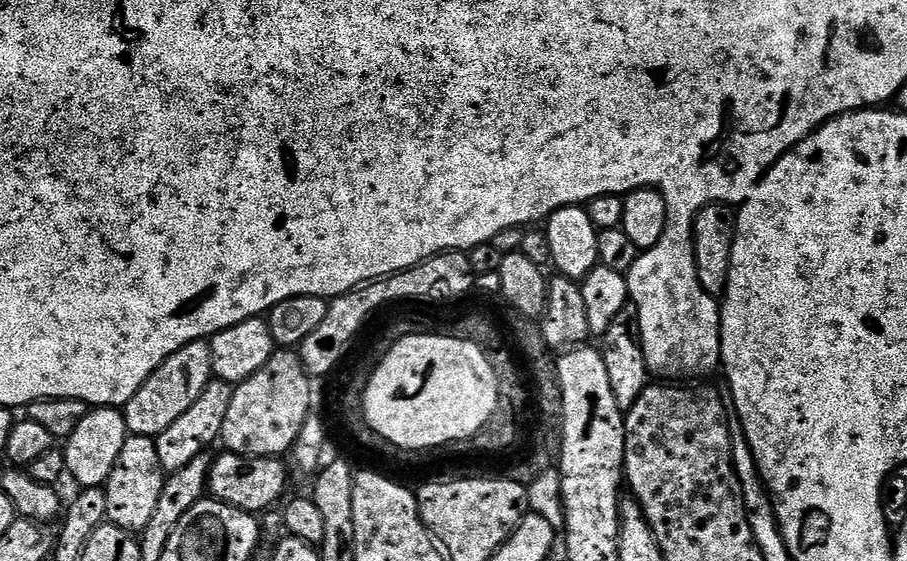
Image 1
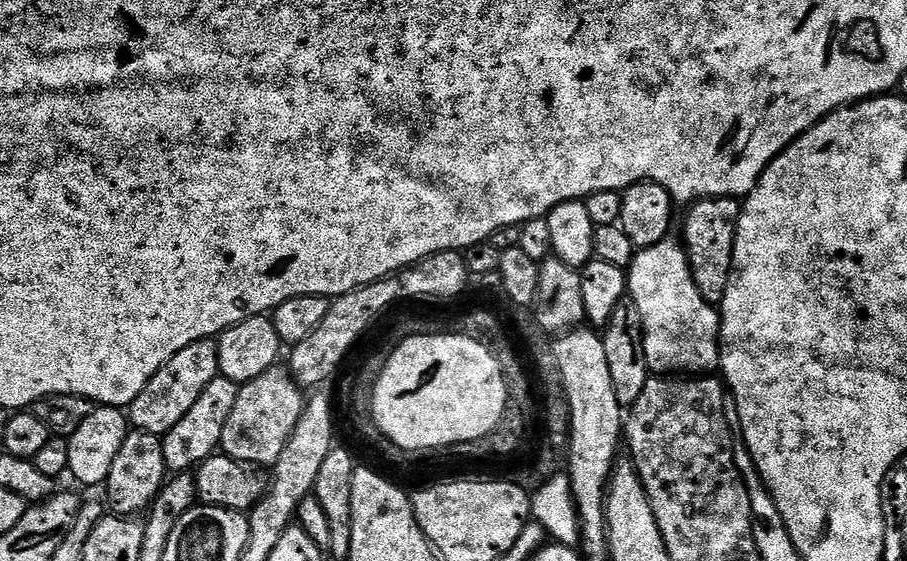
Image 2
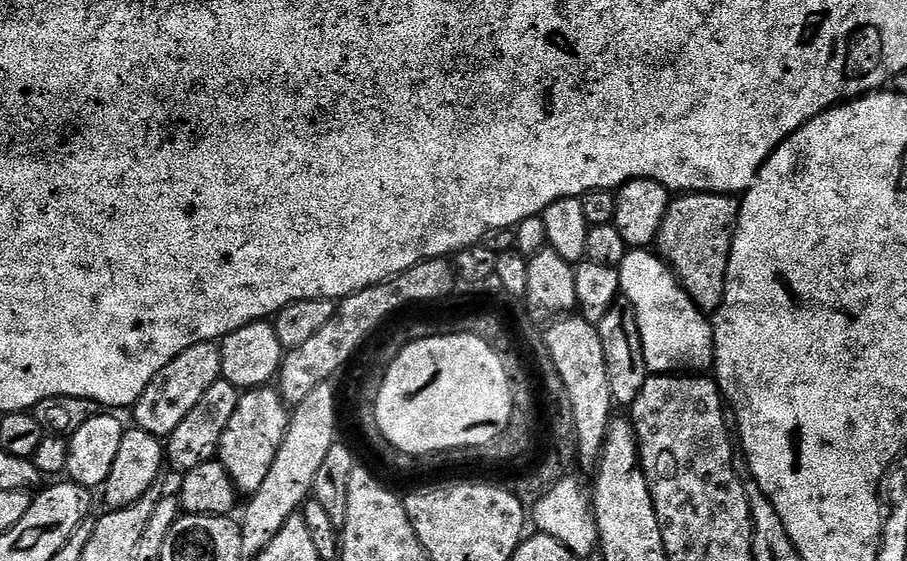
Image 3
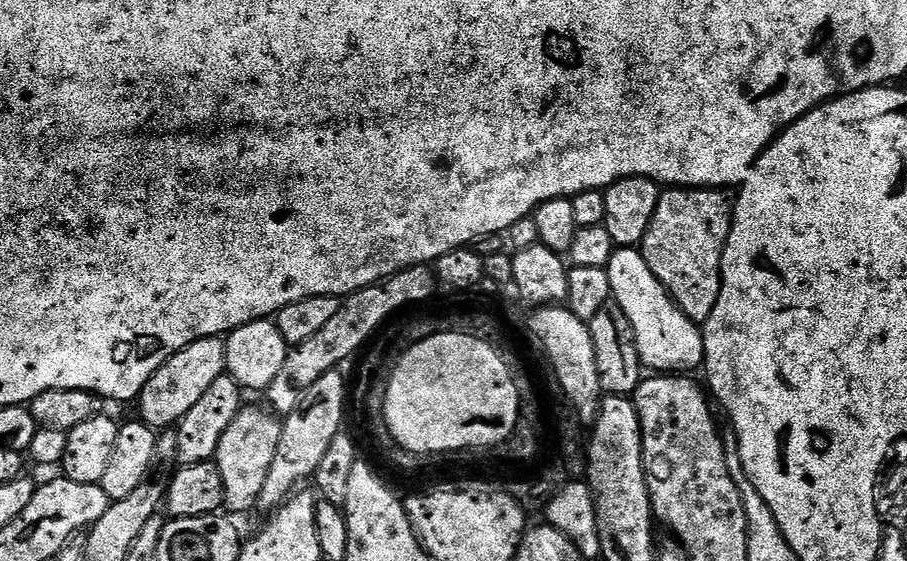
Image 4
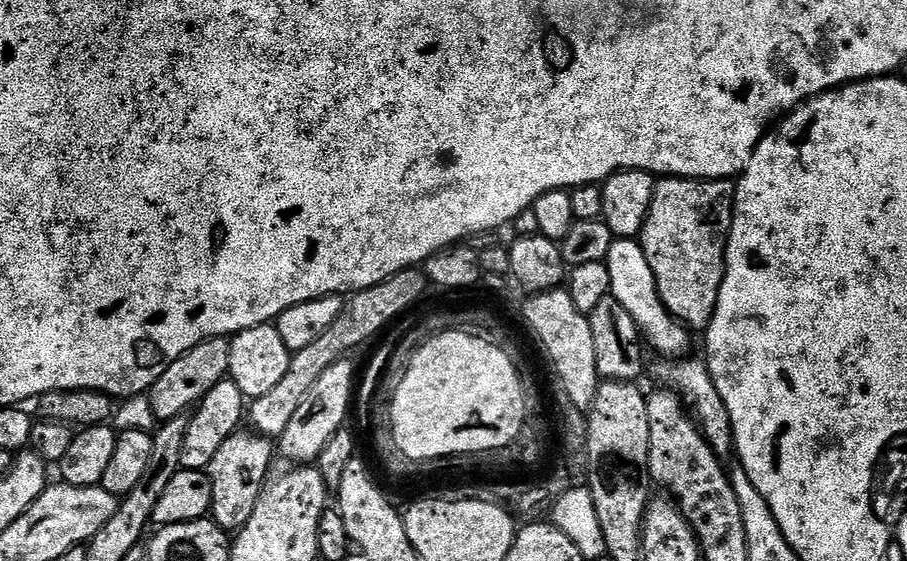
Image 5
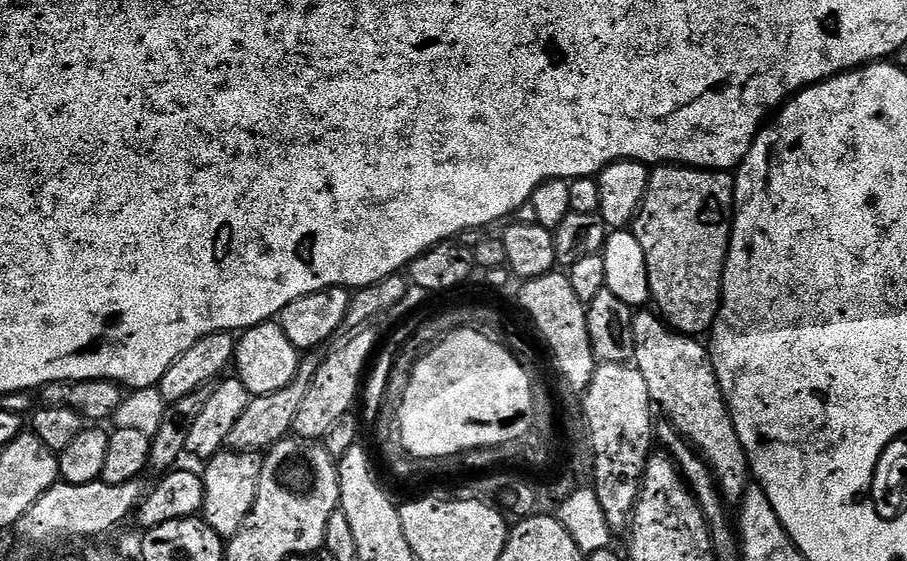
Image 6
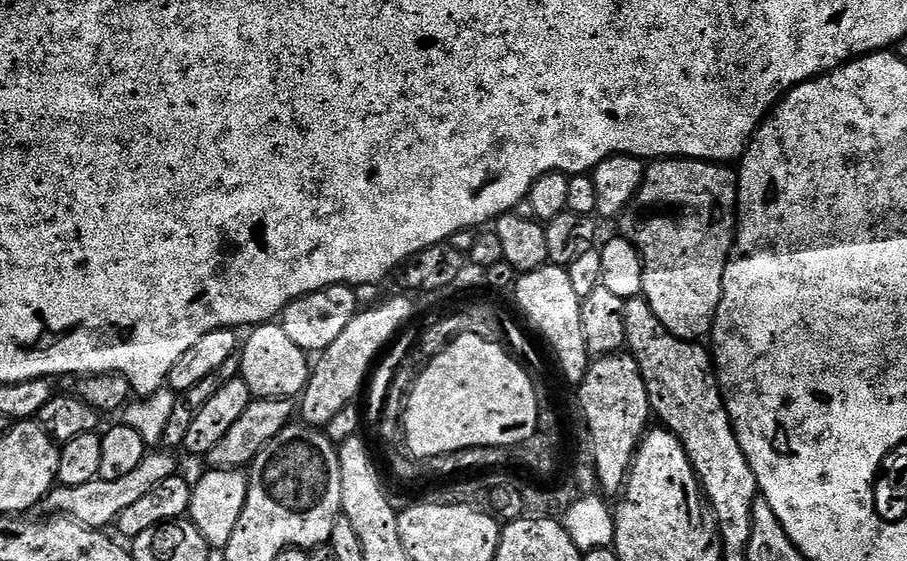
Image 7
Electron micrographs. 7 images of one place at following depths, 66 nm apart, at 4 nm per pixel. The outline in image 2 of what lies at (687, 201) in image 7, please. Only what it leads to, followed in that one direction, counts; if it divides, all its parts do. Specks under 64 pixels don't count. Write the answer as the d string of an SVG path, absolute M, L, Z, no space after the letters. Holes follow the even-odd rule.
M713 196L711 200L697 200L687 209L688 217L684 220L684 240L682 247L688 256L688 266L692 271L692 278L702 298L707 304L719 306L724 300L726 286L732 269L732 255L734 254L734 238L736 237L736 223L740 217L742 207L739 199L731 196Z

